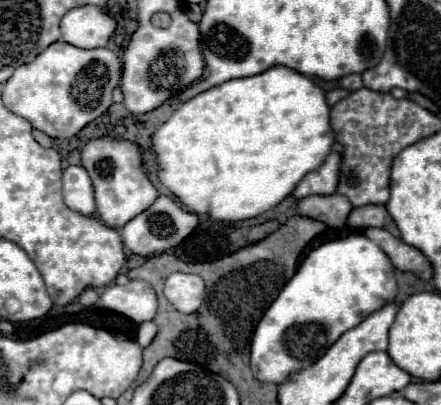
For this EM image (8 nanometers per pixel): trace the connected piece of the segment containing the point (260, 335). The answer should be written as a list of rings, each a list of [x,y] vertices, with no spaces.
[[[363,233],[323,243],[303,259],[293,279],[283,287],[279,297],[271,303],[271,307],[261,317],[251,341],[253,375],[259,381],[269,381],[269,383],[285,381],[293,371],[305,369],[313,365],[319,357],[323,357],[325,351],[345,331],[357,327],[361,321],[365,321],[365,317],[373,315],[377,309],[395,301],[395,295],[397,295],[397,281],[389,257]]]

